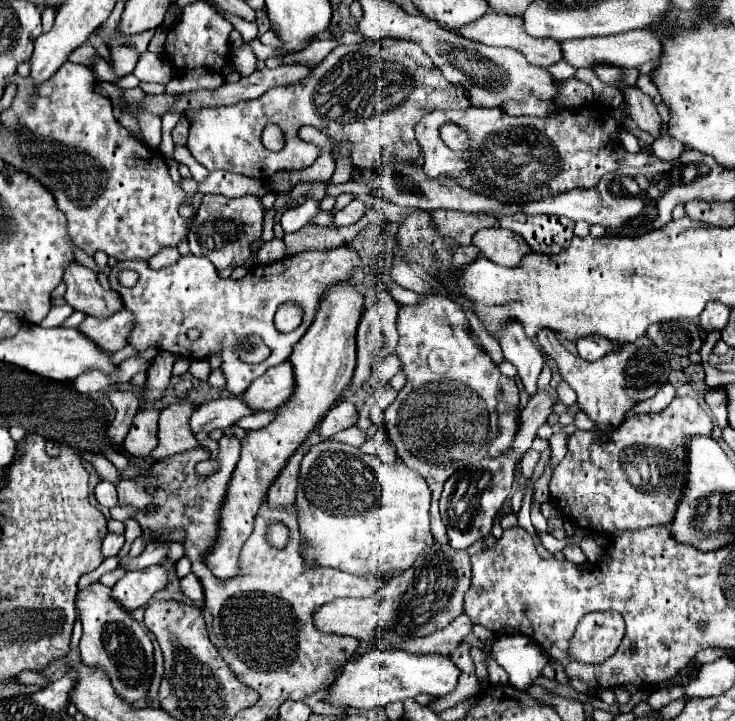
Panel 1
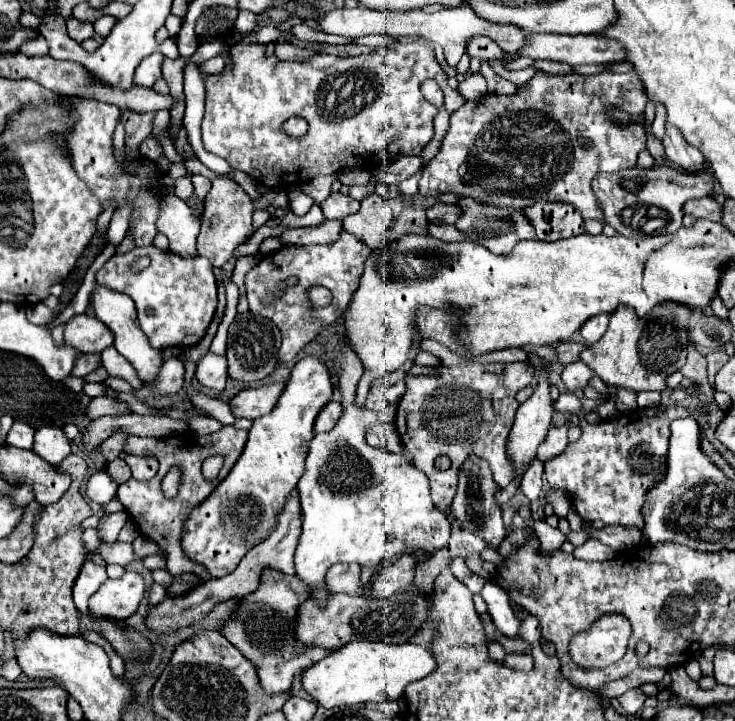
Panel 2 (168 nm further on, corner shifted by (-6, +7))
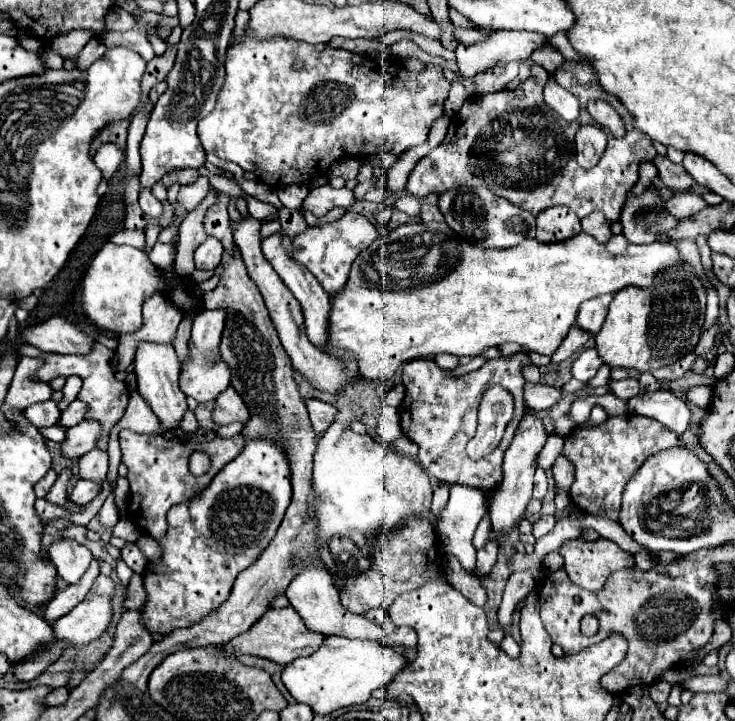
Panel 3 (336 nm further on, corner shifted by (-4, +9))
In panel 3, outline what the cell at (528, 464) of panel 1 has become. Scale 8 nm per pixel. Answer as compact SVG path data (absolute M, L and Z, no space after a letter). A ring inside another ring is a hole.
M536 469L536 477L534 477L534 497L536 499L542 499L546 495L546 489L548 489L548 479L546 479L546 473Z

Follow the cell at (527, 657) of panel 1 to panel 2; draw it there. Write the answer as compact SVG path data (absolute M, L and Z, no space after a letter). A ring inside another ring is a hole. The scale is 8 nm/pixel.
M486 581L480 595L484 597L488 605L488 613L492 615L492 621L496 623L496 627L506 637L516 637L520 621L510 607L510 597L506 597L506 589L502 589L500 585L494 585L494 581Z

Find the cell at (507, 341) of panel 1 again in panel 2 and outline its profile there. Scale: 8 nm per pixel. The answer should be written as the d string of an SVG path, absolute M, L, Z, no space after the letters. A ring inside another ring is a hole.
M540 371L540 383L534 391L534 395L520 405L520 409L516 411L516 419L514 425L510 429L508 435L508 443L506 443L506 453L510 457L512 469L514 469L514 477L522 477L528 467L532 465L532 461L536 459L536 449L542 445L542 441L546 439L548 429L552 427L552 399L550 399L550 391L548 391L548 375L546 371Z

